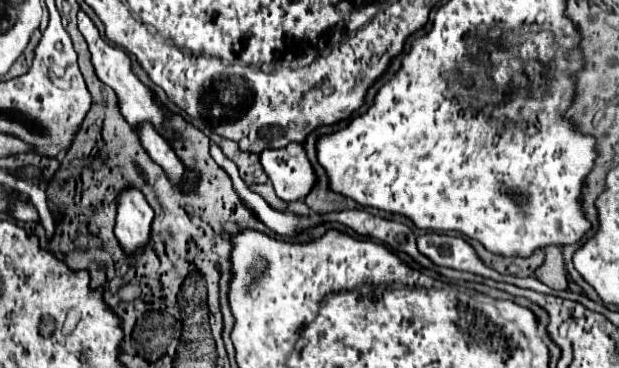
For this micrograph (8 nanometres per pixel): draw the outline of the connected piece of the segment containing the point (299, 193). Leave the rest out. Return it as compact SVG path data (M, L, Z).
M288 144L286 148L278 150L264 150L260 154L260 162L270 182L274 184L278 198L286 202L306 198L306 194L310 194L310 190L316 186L316 170L310 164L304 146L300 144Z

